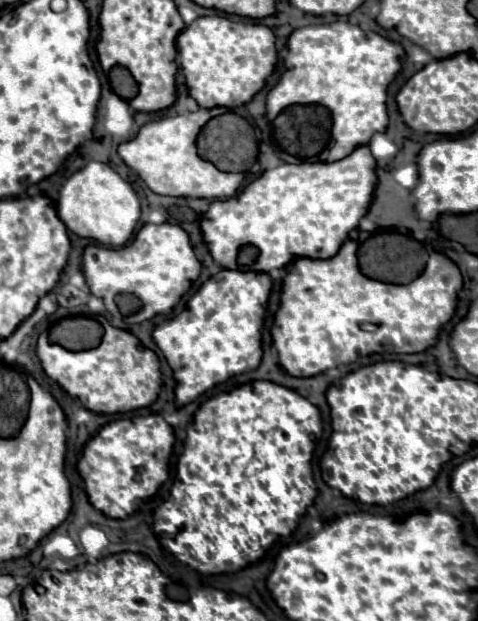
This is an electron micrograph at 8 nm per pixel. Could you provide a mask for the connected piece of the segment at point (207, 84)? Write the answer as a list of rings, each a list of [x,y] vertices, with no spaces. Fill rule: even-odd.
[[[223,16],[197,18],[179,34],[177,46],[189,94],[201,108],[237,108],[247,104],[265,86],[277,64],[275,34],[267,26],[235,24]]]

